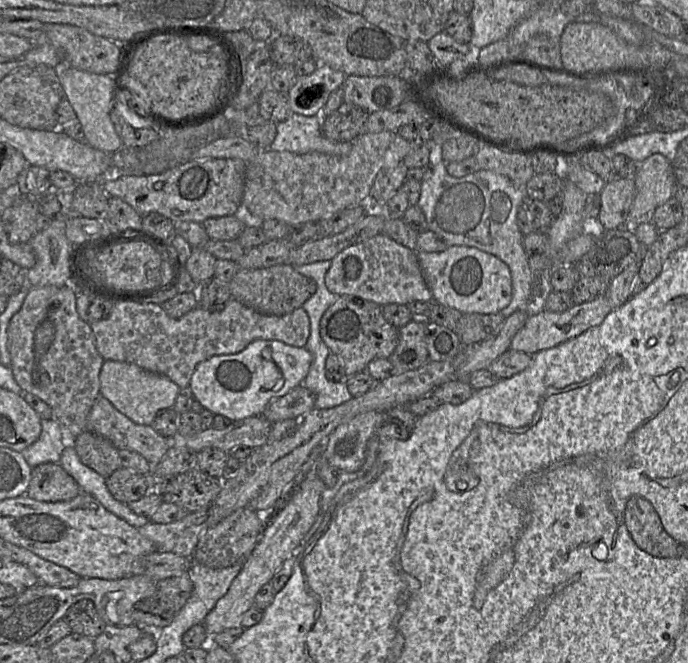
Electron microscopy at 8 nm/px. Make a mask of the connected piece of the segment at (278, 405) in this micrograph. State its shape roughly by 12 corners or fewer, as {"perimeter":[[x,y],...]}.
{"perimeter":[[299,385],[272,398],[262,415],[271,423],[301,419],[315,395]]}

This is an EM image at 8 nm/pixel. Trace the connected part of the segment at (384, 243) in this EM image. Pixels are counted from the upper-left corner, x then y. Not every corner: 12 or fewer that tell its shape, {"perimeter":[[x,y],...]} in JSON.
{"perimeter":[[384,233],[343,249],[327,289],[431,302],[418,251]]}

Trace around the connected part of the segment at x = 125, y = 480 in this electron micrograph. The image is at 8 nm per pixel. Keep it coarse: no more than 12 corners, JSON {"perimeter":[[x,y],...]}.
{"perimeter":[[124,467],[106,478],[117,501],[138,501],[151,491],[144,475]]}

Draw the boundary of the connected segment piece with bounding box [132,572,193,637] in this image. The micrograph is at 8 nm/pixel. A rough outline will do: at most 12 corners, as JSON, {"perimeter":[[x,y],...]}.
{"perimeter":[[188,572],[159,580],[134,604],[132,618],[154,637],[190,598]]}

